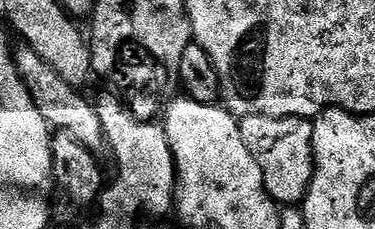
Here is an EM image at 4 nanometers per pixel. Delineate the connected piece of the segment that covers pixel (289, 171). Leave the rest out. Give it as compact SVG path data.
M247 115L240 120L240 125L243 145L247 145L247 151L251 153L251 157L255 157L255 165L259 165L263 173L263 185L273 202L278 205L304 204L305 194L309 192L309 186L313 180L313 119L300 119L294 115L291 117Z

